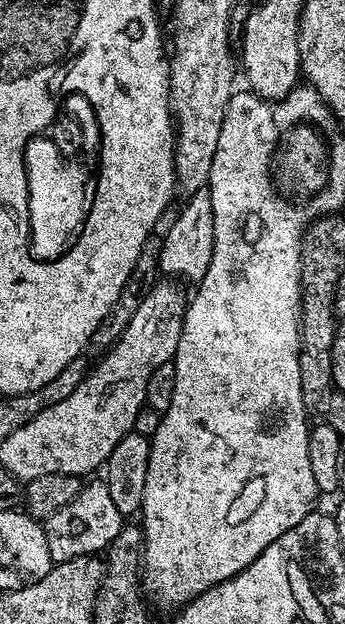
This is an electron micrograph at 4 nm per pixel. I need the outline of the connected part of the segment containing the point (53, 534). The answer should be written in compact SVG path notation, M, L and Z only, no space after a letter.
M85 482L74 497L74 501L70 501L70 505L62 505L62 509L58 509L51 517L43 520L46 545L50 549L53 564L65 563L74 557L99 556L107 552L108 546L114 541L114 537L118 537L125 522L125 516L120 514L118 505L114 505L110 497L107 482Z

